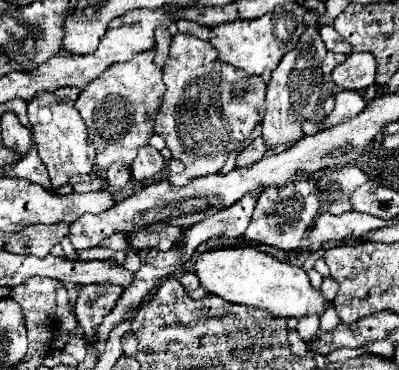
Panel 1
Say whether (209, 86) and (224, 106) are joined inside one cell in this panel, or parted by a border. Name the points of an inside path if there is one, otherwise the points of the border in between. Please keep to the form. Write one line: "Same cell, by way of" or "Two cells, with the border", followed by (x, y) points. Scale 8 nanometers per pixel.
Same cell, by way of (225, 94)

